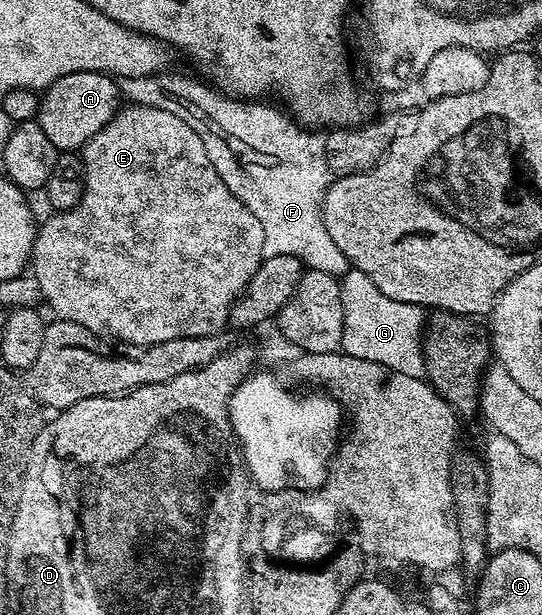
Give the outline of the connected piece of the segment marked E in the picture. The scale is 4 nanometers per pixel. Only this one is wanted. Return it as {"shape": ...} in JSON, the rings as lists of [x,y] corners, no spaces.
{"shape":[[[129,104],[118,108],[116,114],[97,134],[80,149],[80,158],[85,163],[85,189],[83,198],[73,208],[65,212],[54,211],[50,220],[41,220],[37,229],[37,237],[33,243],[31,274],[39,282],[44,303],[54,317],[75,322],[92,332],[93,335],[106,341],[122,340],[125,346],[144,346],[171,342],[171,338],[195,338],[196,336],[216,336],[221,327],[229,324],[229,311],[235,298],[251,282],[251,274],[259,270],[263,254],[263,226],[259,226],[259,218],[231,194],[227,182],[219,178],[215,166],[211,166],[211,158],[207,158],[207,150],[199,134],[183,122],[183,118],[175,118],[175,114],[167,114],[167,110],[155,110],[151,106]]]}

